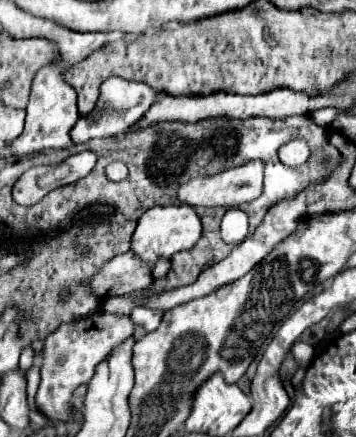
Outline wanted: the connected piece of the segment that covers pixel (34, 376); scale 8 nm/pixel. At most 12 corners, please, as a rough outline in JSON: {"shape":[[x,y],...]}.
{"shape":[[34,362],[26,375],[27,398],[32,411],[41,415],[35,403],[40,383],[40,366]]}

